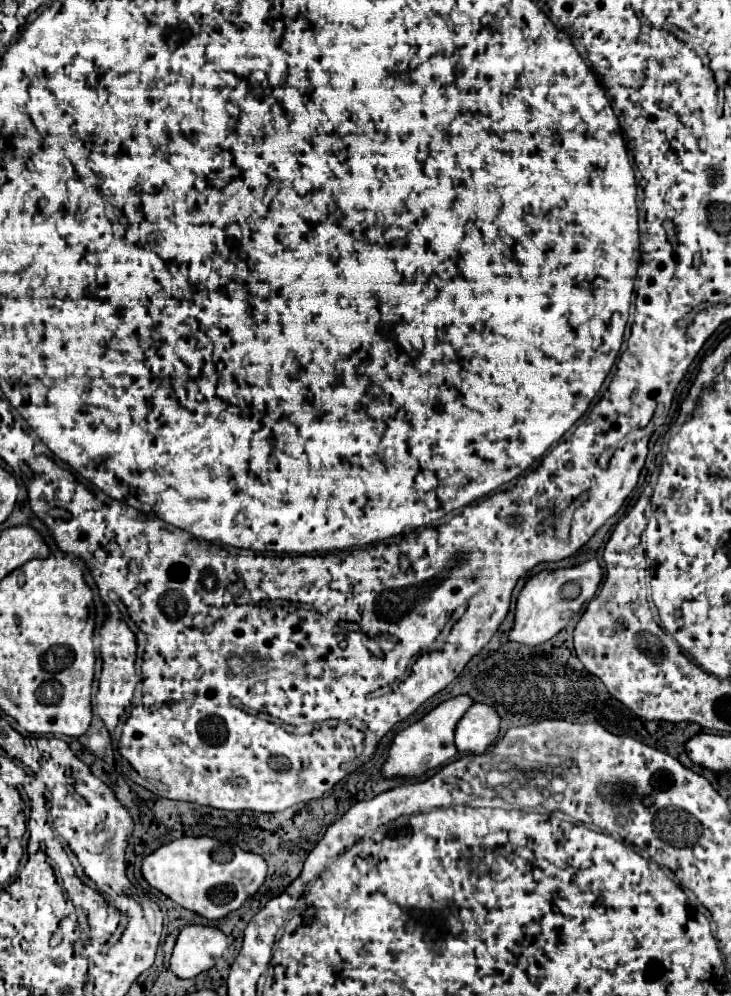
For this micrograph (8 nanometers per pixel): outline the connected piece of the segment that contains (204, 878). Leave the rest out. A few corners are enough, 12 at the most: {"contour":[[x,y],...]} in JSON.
{"contour":[[180,837],[140,873],[178,907],[216,921],[260,889],[260,855]]}

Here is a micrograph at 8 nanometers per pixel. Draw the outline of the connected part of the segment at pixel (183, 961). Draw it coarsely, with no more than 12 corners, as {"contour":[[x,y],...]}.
{"contour":[[188,925],[170,957],[178,979],[212,969],[228,947],[220,929]]}

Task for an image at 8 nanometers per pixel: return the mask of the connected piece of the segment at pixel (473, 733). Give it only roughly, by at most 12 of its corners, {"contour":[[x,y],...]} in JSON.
{"contour":[[474,703],[456,725],[460,753],[484,753],[500,731],[492,707]]}

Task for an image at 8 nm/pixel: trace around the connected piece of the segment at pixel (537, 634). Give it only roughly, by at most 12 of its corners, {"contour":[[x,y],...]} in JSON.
{"contour":[[596,559],[540,571],[518,593],[508,639],[550,641],[596,595]]}

